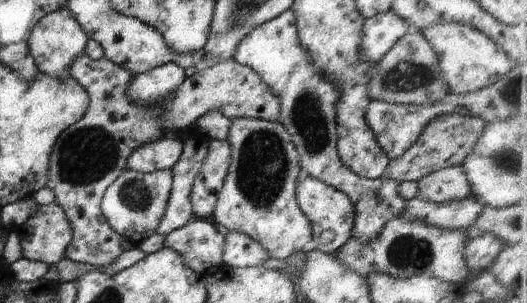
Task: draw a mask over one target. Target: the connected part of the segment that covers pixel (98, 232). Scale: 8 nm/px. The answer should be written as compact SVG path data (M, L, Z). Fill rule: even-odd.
M84 53L72 60L69 66L69 76L72 77L85 91L88 97L86 112L72 126L65 128L54 141L49 154L46 188L54 194L54 202L63 210L66 220L71 226L71 239L66 247L64 257L74 263L90 264L90 266L108 266L122 251L121 236L116 234L99 209L101 196L106 187L126 168L129 154L139 146L157 141L169 133L190 126L199 116L208 111L218 111L226 119L235 118L264 119L265 121L279 120L279 98L268 88L265 82L246 65L229 59L210 66L201 65L190 77L186 77L179 87L163 98L163 103L155 107L145 107L131 103L127 88L132 80L131 72L120 68L103 56L93 61Z

